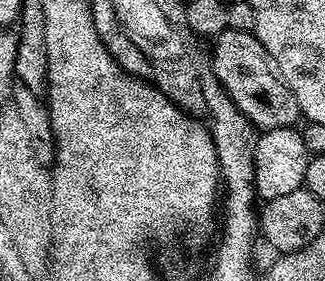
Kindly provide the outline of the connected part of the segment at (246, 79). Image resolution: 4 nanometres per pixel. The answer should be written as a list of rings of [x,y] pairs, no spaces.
[[[231,31],[220,33],[213,40],[214,67],[212,74],[220,81],[220,85],[232,97],[236,109],[252,121],[259,132],[293,127],[300,119],[298,102],[288,85],[282,80],[269,55],[266,54],[264,45],[255,37],[253,31]]]

